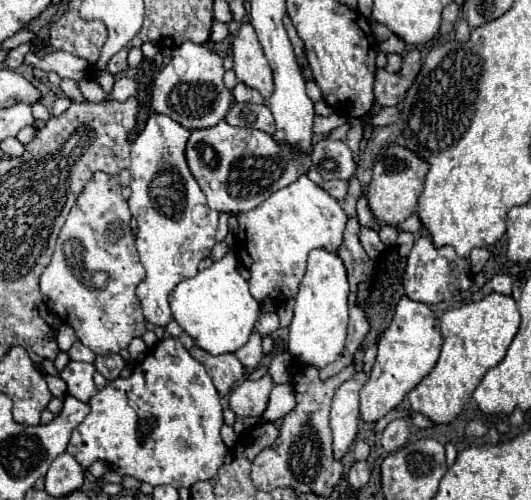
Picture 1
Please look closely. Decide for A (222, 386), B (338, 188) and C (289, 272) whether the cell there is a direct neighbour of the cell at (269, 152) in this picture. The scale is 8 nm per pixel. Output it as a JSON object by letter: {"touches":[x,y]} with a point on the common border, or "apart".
{"A":"apart","B":{"touches":[336,178]},"C":{"touches":[271,194]}}

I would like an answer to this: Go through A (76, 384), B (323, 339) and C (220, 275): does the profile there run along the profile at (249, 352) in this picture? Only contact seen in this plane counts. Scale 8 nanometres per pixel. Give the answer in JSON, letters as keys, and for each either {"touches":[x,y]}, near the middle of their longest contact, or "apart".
{"A":"apart","B":"apart","C":{"touches":[245,342]}}

